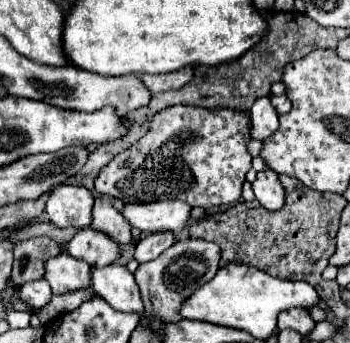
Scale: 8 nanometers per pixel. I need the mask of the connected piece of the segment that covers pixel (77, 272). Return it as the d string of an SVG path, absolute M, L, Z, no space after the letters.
M67 252L45 262L45 280L51 284L53 294L67 294L87 288L91 284L91 266L73 260Z

